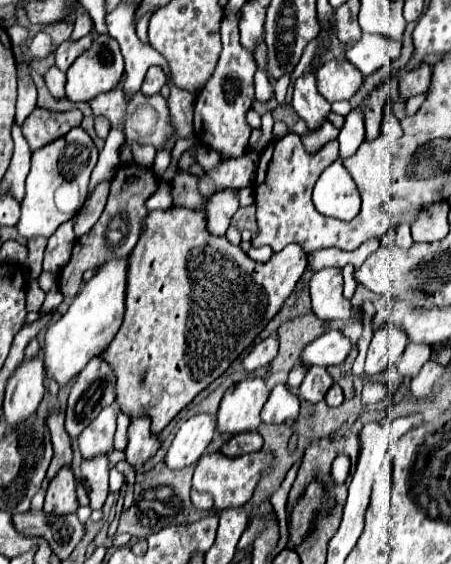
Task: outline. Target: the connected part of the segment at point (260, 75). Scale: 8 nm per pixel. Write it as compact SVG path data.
M262 69L256 71L254 81L256 81L256 99L268 101L270 95L272 95L272 91L274 91L274 87L272 87L272 83L268 81L268 77L266 77L266 73Z

